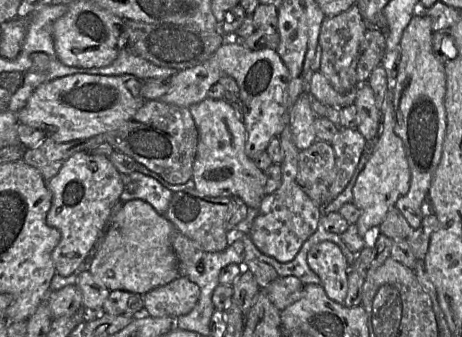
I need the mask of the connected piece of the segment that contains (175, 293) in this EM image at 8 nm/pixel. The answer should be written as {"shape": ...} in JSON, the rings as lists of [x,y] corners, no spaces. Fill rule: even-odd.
{"shape":[[[185,276],[144,294],[144,312],[152,317],[177,318],[193,310],[200,298],[198,284]]]}

